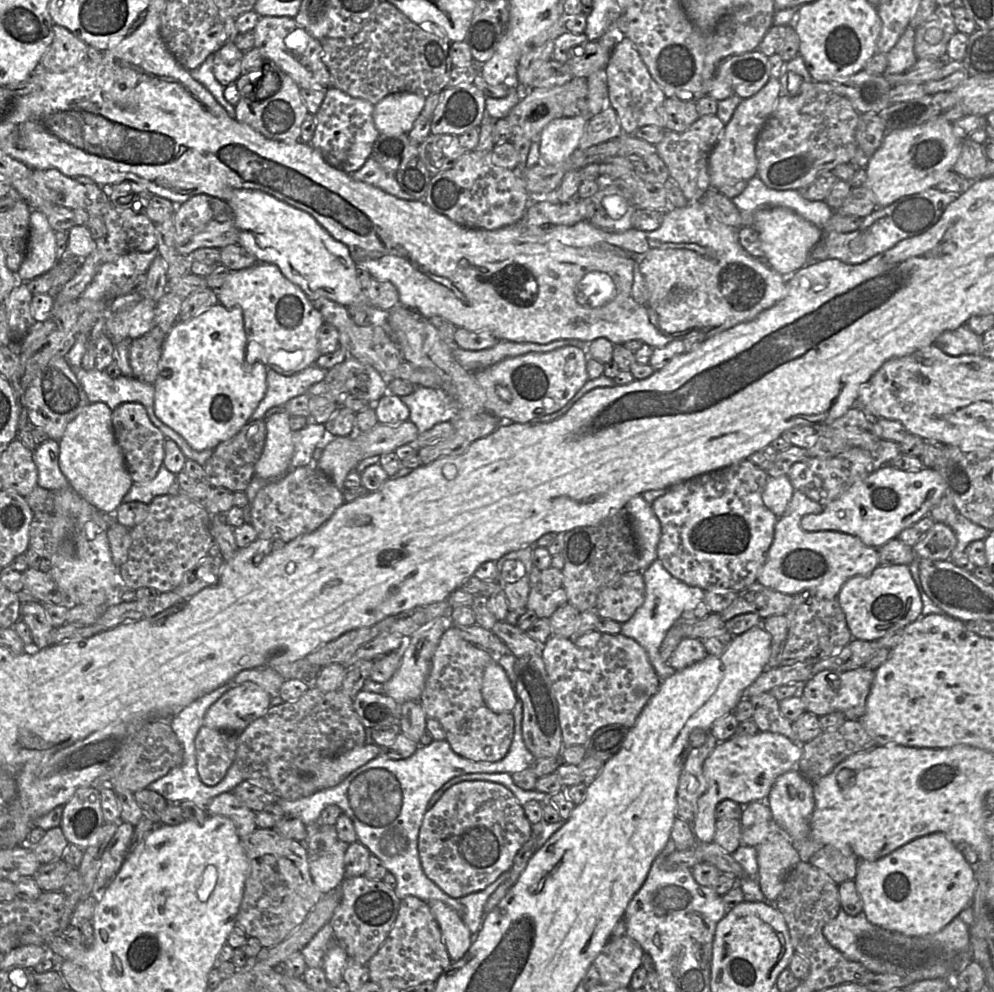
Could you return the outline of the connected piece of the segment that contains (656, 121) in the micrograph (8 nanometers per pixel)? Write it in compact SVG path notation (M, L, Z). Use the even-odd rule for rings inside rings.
M619 36L605 67L608 84L608 105L617 113L622 132L633 134L643 126L665 128L665 94L650 75L634 43Z

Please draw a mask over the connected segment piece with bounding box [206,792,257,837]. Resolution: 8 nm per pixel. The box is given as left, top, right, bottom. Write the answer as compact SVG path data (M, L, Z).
M224 792L214 797L206 806L208 815L222 815L230 818L239 837L251 834L256 828L256 814L241 802L233 792Z

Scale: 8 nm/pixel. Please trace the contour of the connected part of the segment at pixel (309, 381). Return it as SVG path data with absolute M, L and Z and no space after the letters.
M315 363L293 375L282 375L267 368L266 393L250 416L249 421L265 419L265 414L270 408L283 406L288 400L305 394L310 386L325 378L327 371Z

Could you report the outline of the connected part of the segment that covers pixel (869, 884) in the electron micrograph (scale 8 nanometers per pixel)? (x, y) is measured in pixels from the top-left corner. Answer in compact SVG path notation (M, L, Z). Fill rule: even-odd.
M943 833L914 839L876 861L859 860L854 882L867 920L907 936L924 936L940 931L963 909L972 906L976 889L975 867L965 860L955 844Z

